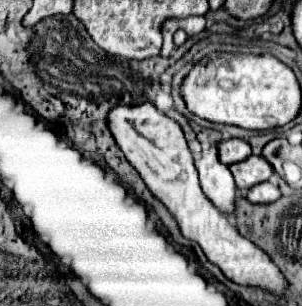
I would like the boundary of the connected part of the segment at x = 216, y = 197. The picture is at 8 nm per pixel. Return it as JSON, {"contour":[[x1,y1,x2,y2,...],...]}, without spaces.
{"contour":[[211,144,201,152,201,158,195,162,199,170,199,180,203,194,217,206,225,216,235,214,235,200,237,200,237,186,235,180,225,164,217,158,217,146]]}

